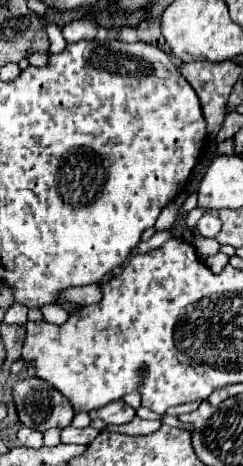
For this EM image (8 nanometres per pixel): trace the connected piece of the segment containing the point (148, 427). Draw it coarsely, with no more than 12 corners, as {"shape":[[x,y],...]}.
{"shape":[[135,416],[106,430],[128,435],[148,435],[161,427],[160,420]]}

